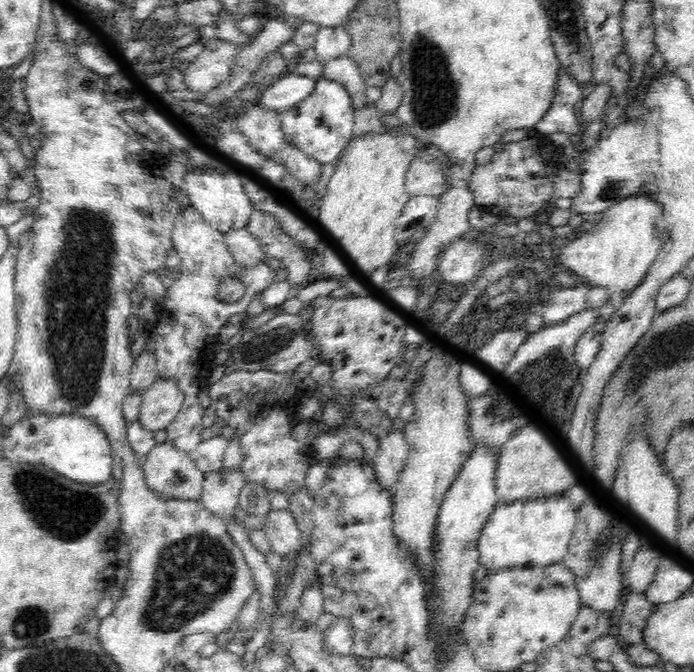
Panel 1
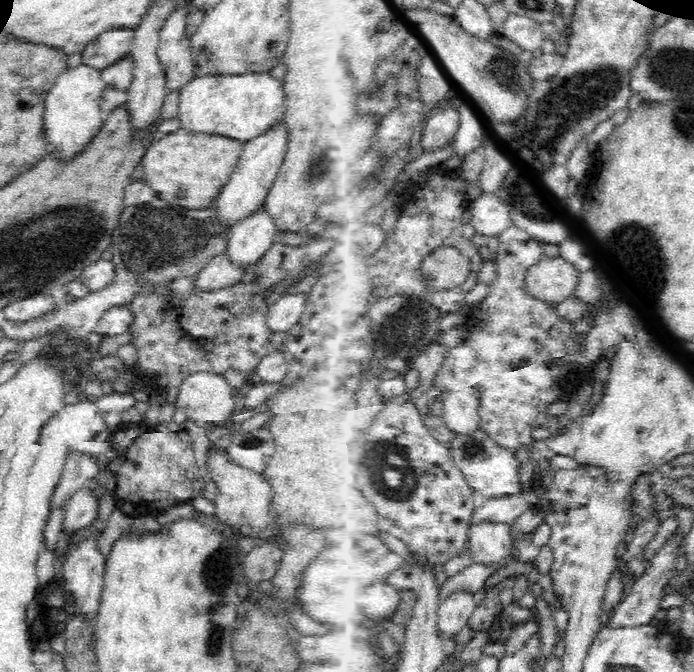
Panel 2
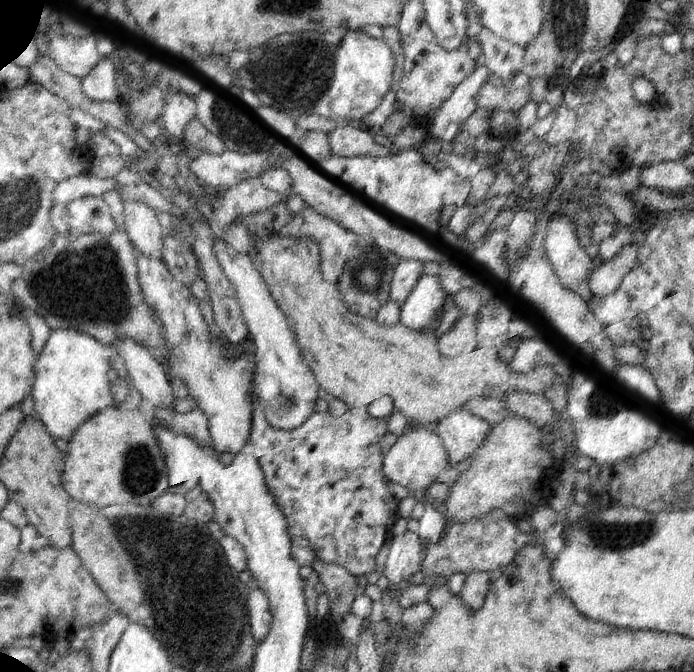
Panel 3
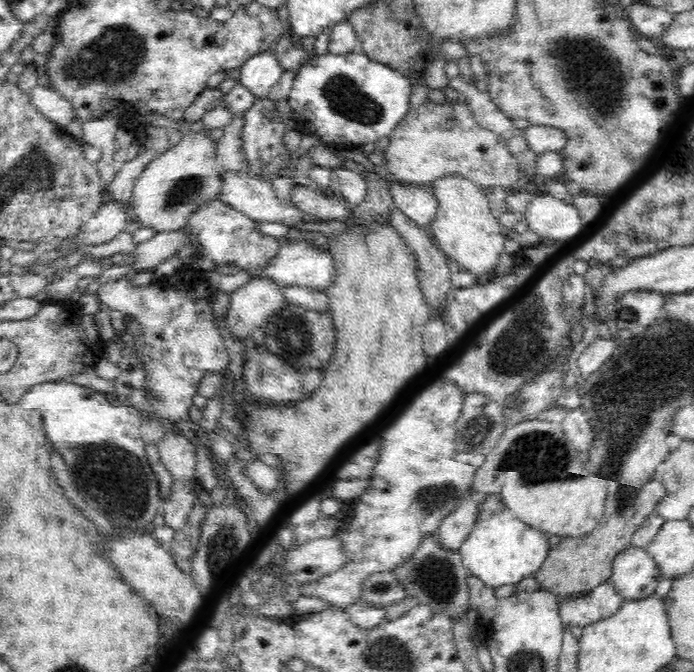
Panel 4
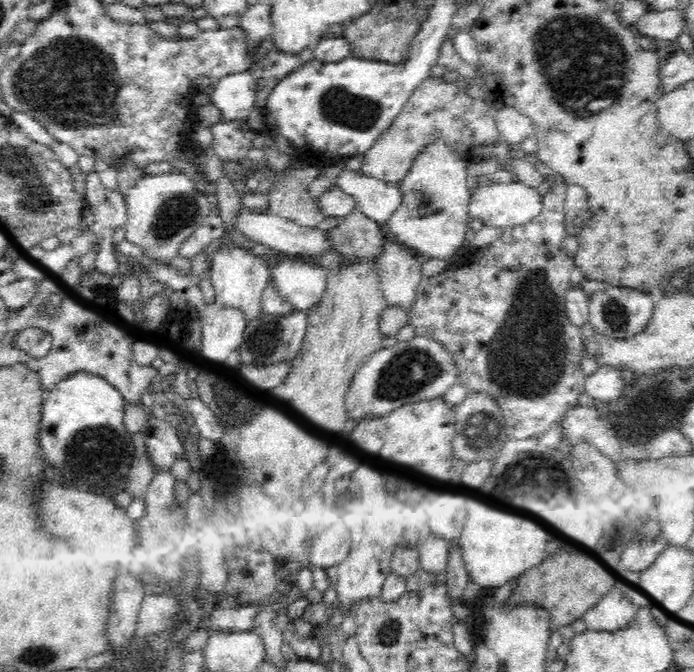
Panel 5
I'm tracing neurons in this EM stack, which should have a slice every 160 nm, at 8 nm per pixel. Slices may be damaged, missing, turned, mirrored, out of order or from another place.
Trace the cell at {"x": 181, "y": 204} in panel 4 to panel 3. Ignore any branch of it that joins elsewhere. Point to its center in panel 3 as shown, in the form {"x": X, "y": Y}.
{"x": 529, "y": 279}

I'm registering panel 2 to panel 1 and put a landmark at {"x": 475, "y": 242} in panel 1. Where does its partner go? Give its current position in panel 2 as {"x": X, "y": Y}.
{"x": 183, "y": 401}

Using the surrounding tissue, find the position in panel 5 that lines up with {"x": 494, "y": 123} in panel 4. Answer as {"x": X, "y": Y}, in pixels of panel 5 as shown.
{"x": 484, "y": 114}

